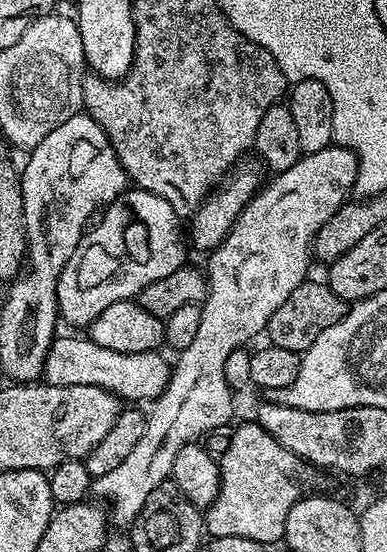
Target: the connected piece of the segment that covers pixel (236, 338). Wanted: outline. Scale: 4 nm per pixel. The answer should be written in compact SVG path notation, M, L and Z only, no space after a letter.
M331 144L325 146L320 152L312 152L311 154L303 154L298 159L296 164L292 164L292 168L288 168L282 174L274 174L271 177L271 182L261 187L258 193L250 199L243 210L242 215L236 220L236 224L228 232L228 236L222 242L222 245L215 248L209 255L210 267L205 267L204 273L208 283L206 291L206 300L201 303L202 315L200 316L200 329L196 332L196 336L192 339L192 344L188 344L188 348L184 348L177 355L178 363L173 363L170 372L170 383L166 385L166 389L153 399L151 410L146 414L146 427L144 428L144 436L140 436L140 441L136 443L136 448L132 448L131 454L126 457L120 464L120 468L115 468L112 472L106 473L105 476L93 479L92 490L99 499L107 498L110 501L108 505L108 514L114 522L122 528L129 528L136 516L140 512L140 508L144 508L144 500L148 500L148 496L152 493L157 486L163 485L172 475L172 464L176 464L176 452L180 452L180 448L184 448L188 443L201 439L202 435L212 432L212 428L220 428L221 426L230 426L232 420L230 417L234 414L234 398L230 385L224 380L224 360L228 360L228 356L232 356L232 352L243 349L247 344L253 340L257 334L261 335L265 331L268 320L272 320L272 312L276 312L276 308L280 308L280 304L284 304L284 300L288 300L288 296L292 296L292 292L296 290L301 282L307 281L308 274L306 269L309 268L310 262L312 263L312 247L314 245L314 238L320 232L320 228L324 228L324 224L328 224L328 220L333 214L340 209L344 203L351 197L354 189L354 181L358 175L358 158L348 148Z

